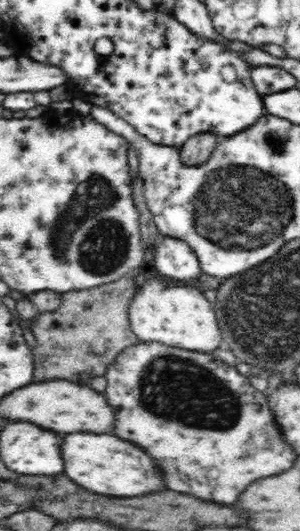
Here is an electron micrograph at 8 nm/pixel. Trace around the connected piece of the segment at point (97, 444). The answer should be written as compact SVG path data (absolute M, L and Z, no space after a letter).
M67 434L63 444L63 456L67 474L105 496L115 498L133 498L133 494L145 494L145 490L165 490L161 482L157 482L157 470L149 466L149 454L137 450L131 442L125 442L117 436L109 434Z

